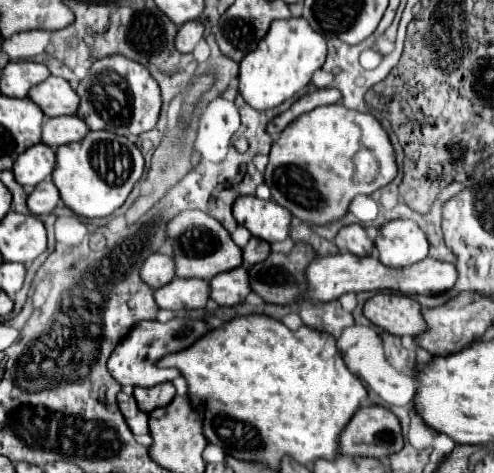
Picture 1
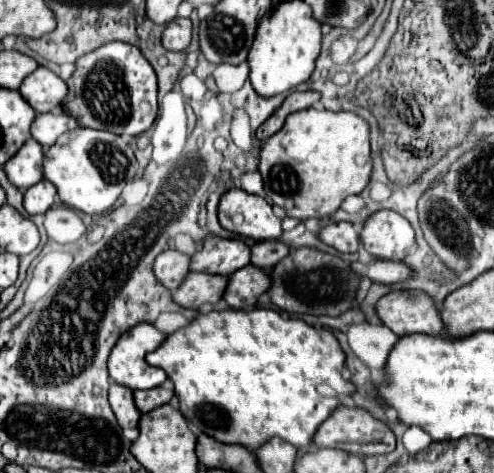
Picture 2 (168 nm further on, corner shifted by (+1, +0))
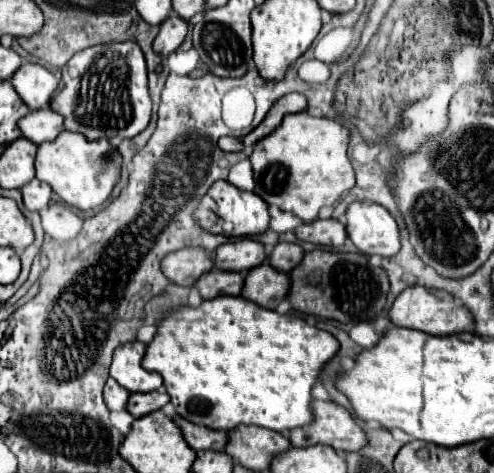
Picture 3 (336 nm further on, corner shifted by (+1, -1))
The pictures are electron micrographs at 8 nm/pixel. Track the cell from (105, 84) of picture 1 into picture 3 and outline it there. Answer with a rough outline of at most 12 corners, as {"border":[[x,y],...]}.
{"border":[[109,42],[63,66],[51,110],[87,138],[151,120],[145,56]]}

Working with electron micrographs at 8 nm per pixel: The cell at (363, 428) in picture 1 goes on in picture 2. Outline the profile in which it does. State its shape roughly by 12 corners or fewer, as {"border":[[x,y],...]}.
{"border":[[339,405],[315,447],[383,455],[395,435],[365,409]]}

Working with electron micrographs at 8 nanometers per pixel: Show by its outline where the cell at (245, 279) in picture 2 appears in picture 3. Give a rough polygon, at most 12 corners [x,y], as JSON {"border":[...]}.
{"border":[[269,264],[245,274],[241,296],[275,310],[289,276]]}

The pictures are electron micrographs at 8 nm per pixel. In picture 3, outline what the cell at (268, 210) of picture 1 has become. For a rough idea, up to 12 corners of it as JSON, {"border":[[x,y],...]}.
{"border":[[219,180],[197,206],[211,234],[267,232],[269,206]]}

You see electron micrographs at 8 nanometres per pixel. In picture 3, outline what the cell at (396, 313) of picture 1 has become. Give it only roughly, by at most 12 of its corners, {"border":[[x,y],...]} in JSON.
{"border":[[411,286],[395,298],[395,326],[435,336],[473,326],[441,290]]}

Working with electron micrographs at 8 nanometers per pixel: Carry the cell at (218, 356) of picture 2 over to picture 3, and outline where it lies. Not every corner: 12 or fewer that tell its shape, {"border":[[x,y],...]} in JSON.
{"border":[[241,296],[159,322],[143,368],[211,430],[313,422],[339,342]]}

